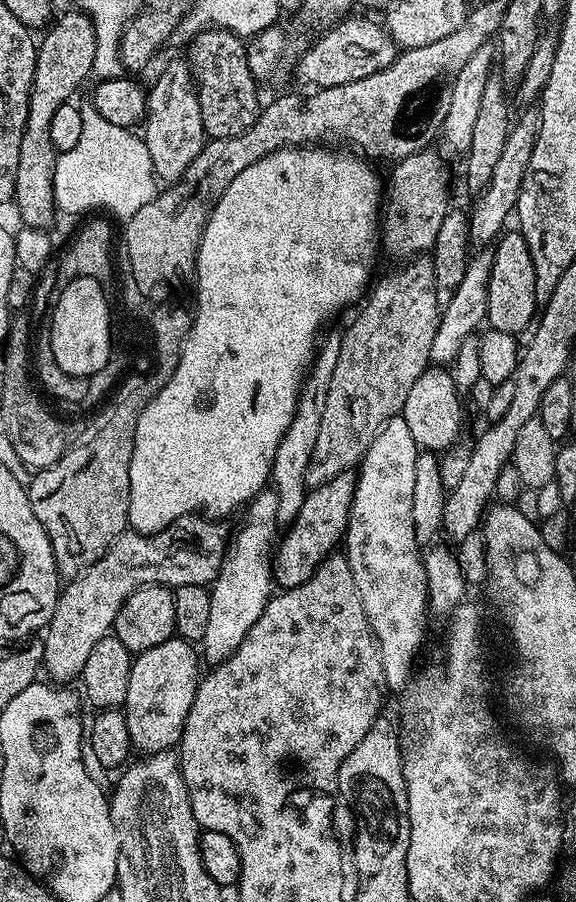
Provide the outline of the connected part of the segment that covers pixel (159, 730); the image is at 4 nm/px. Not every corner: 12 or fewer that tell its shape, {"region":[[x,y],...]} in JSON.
{"region":[[189,641],[133,659],[122,711],[137,753],[179,745],[202,679]]}

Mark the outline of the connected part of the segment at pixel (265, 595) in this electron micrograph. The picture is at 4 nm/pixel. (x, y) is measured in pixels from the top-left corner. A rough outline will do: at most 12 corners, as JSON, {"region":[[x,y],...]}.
{"region":[[278,494],[248,501],[210,586],[202,656],[223,664],[274,595]]}

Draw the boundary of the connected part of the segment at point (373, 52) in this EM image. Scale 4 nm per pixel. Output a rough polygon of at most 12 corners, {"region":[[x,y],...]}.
{"region":[[349,15],[296,64],[317,89],[386,70],[398,45],[383,23]]}

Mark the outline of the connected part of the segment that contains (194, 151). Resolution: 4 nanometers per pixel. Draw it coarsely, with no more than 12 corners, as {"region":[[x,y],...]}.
{"region":[[170,61],[147,94],[146,150],[183,181],[206,143],[191,67]]}

